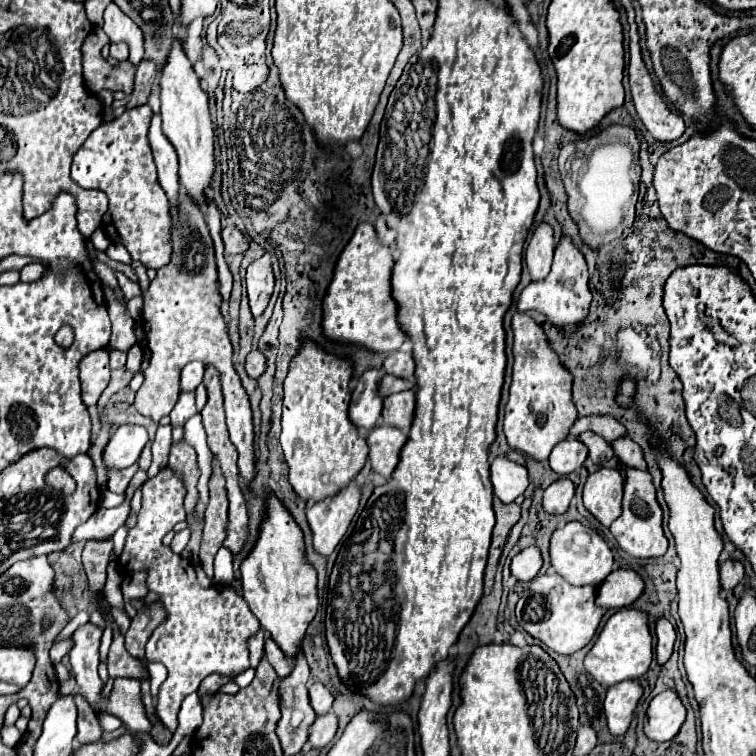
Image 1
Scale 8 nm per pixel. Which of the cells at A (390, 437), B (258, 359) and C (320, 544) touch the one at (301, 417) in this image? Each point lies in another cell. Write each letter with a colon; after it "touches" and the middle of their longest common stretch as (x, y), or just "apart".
A: touches (367, 446)
B: apart
C: touches (332, 496)

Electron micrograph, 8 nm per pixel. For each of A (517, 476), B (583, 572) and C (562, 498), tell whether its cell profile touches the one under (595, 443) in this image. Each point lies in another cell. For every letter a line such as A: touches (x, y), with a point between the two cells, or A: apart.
A: apart
B: apart
C: apart

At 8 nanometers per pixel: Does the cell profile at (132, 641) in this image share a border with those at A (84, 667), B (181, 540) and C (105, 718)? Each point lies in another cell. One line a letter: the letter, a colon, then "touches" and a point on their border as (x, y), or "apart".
A: apart
B: apart
C: apart

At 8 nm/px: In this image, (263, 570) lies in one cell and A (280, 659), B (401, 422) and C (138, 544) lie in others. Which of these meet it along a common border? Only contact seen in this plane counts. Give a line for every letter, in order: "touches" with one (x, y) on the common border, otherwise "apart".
A: touches (279, 646)
B: apart
C: touches (251, 610)

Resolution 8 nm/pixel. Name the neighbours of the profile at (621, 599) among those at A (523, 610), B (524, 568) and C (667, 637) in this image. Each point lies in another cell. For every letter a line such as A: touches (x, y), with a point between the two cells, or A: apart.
A: touches (596, 602)
B: apart
C: apart

